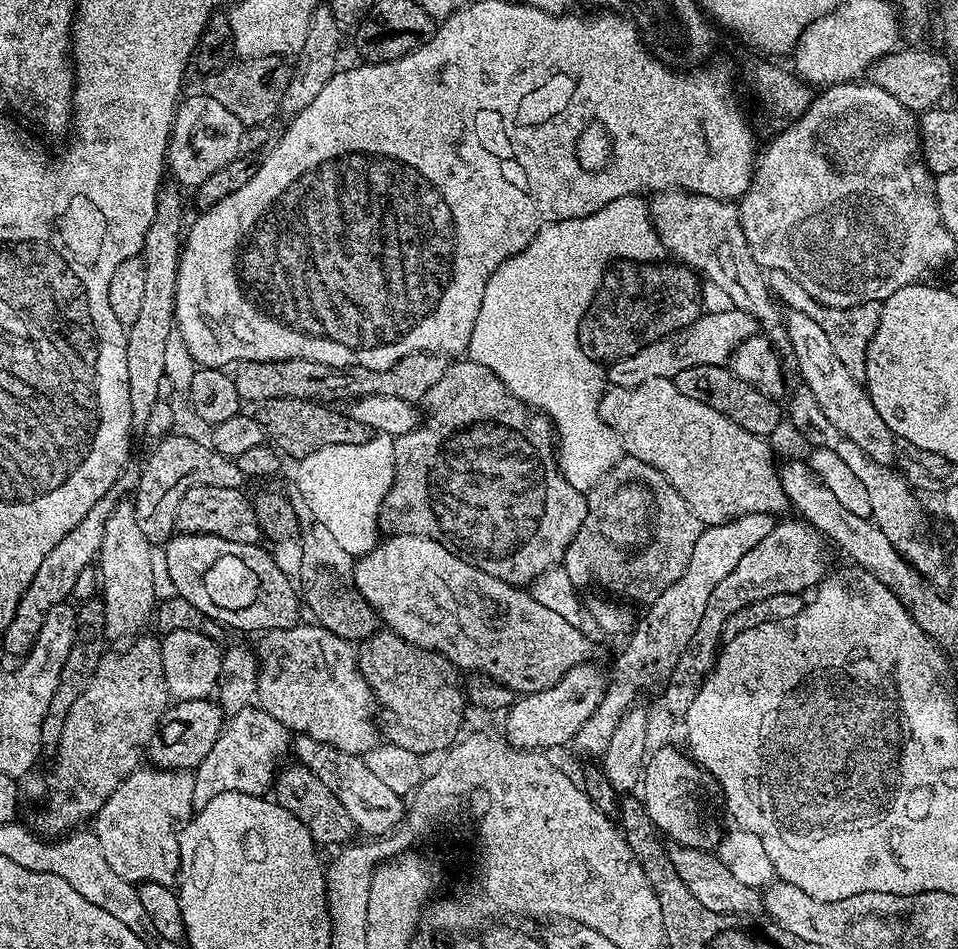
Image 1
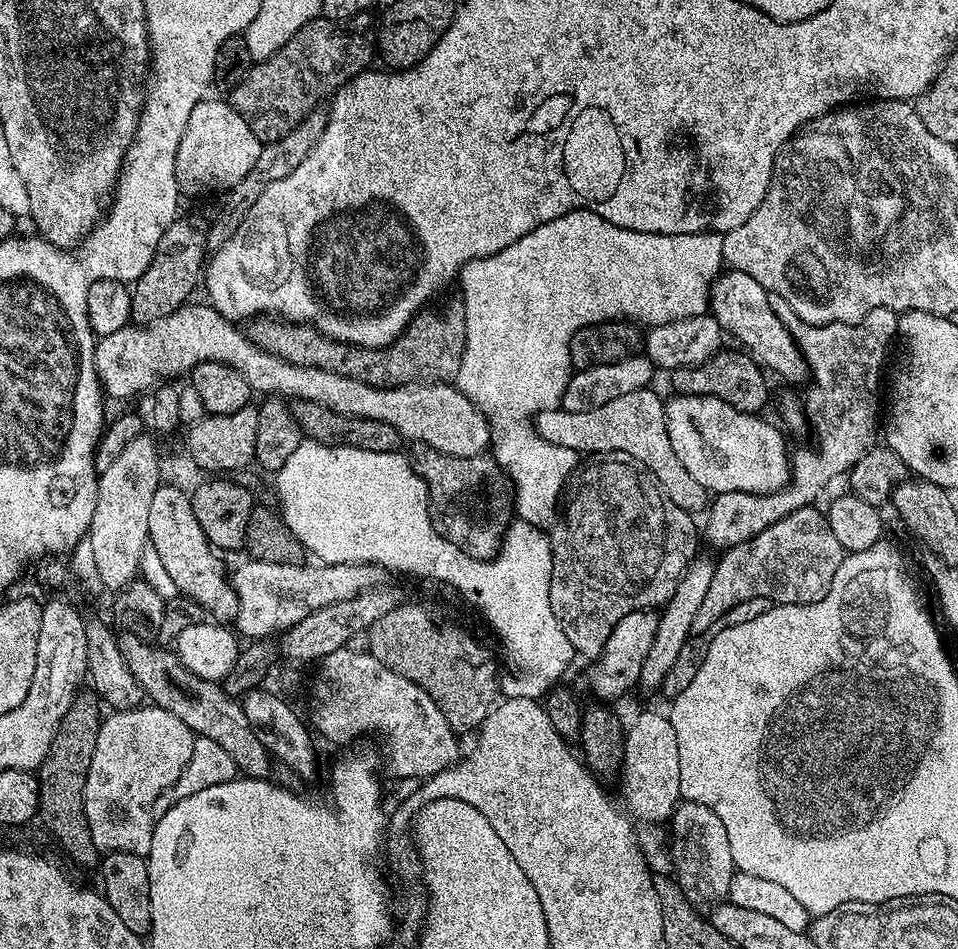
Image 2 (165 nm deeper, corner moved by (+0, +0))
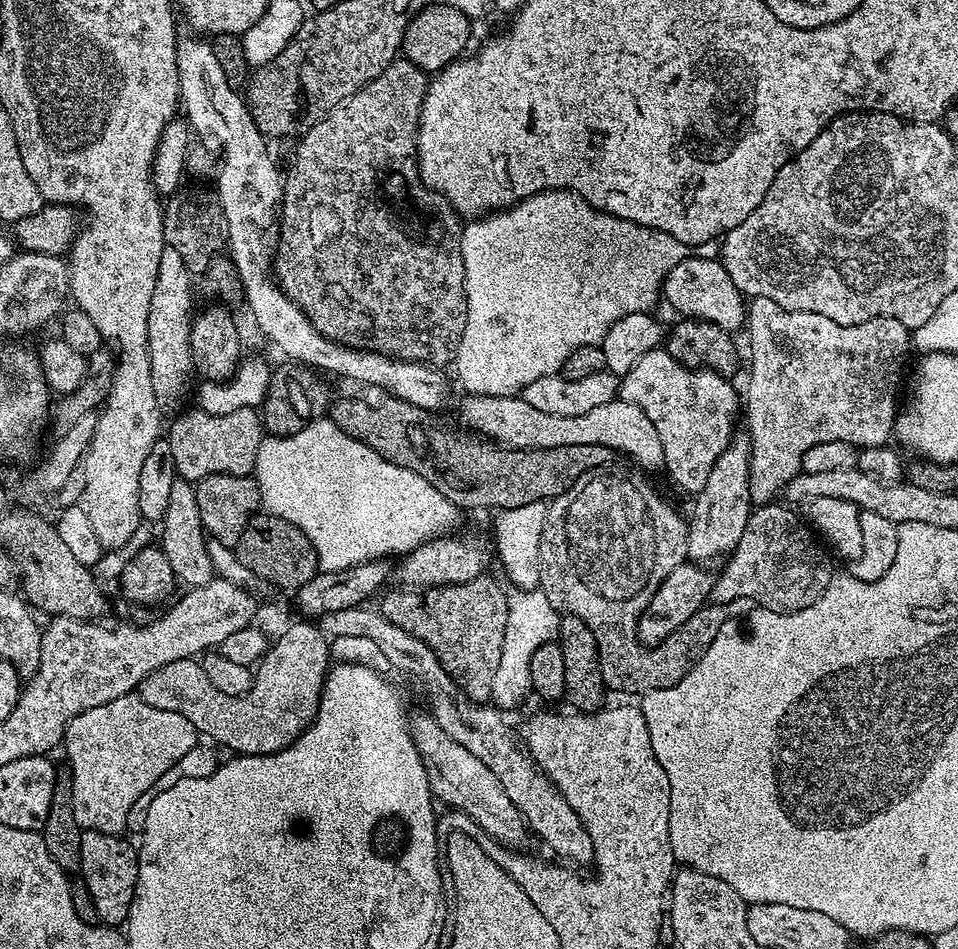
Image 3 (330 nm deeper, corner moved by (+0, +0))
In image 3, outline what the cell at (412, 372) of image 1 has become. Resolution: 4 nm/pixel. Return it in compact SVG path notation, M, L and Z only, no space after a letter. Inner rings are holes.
M397 58L392 61L378 78L362 86L350 98L346 98L322 122L318 122L303 136L299 137L296 157L282 180L282 199L278 209L278 239L274 249L274 276L284 295L297 304L310 318L310 322L326 338L347 348L361 348L377 352L395 360L433 366L451 365L466 326L466 290L464 289L464 259L460 245L462 216L442 194L432 191L420 180L420 165L416 158L416 146L420 131L420 111L428 89L429 73L423 72L408 60Z

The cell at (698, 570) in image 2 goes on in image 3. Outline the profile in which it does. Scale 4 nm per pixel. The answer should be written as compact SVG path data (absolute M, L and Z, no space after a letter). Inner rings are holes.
M733 435L724 453L714 462L710 470L710 478L706 478L706 486L695 493L692 504L692 516L688 521L688 555L692 562L708 562L715 556L727 557L738 546L738 538L742 538L742 530L746 530L746 522L754 507L749 498L750 490L750 452L752 446L747 435Z

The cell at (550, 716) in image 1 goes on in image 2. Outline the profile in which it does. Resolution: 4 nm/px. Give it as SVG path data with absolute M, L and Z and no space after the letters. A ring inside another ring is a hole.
M643 608L634 610L622 618L614 626L610 638L606 638L606 646L602 654L591 661L588 668L588 688L593 692L595 699L600 702L613 702L619 696L624 696L633 687L640 683L642 665L646 662L646 654L654 643L654 634L658 634L660 612Z

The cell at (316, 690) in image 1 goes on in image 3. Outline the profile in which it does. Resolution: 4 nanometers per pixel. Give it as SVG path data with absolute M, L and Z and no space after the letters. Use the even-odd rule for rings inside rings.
M427 711L420 712L411 717L410 731L412 741L422 758L422 766L426 766L426 778L430 786L436 788L446 800L450 800L460 807L467 808L470 817L482 828L486 837L492 840L500 837L511 845L521 845L530 840L530 832L524 823L524 816L510 802L506 790L502 790L502 782L487 766L482 766L466 746L458 746L442 726L438 726L436 719Z

